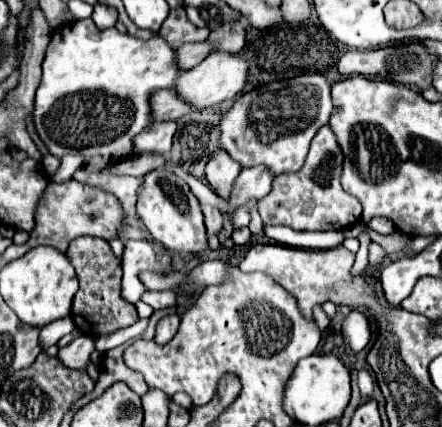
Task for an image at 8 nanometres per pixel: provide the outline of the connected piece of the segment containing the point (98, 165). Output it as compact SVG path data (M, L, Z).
M81 19L75 23L67 23L65 29L55 29L51 37L51 45L47 47L41 85L37 87L35 93L33 127L51 155L63 157L65 153L69 153L69 149L73 149L85 157L83 169L77 169L73 179L113 193L123 205L127 225L133 225L137 221L135 205L137 205L137 187L141 185L141 177L105 175L103 167L109 167L117 163L117 159L129 155L129 151L133 149L131 139L151 123L149 95L157 89L173 87L177 75L179 69L175 65L175 51L169 49L169 45L163 43L161 37L155 35L149 41L141 41L127 33L121 35L115 27L101 31L95 27L93 19Z

